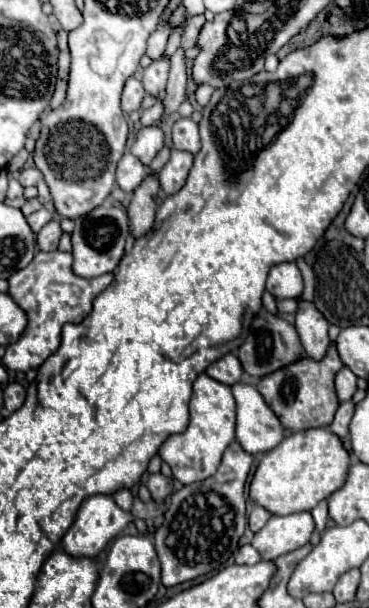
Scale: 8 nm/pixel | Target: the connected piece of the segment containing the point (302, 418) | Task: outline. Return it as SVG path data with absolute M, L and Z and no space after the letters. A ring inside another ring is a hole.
M331 342L323 360L317 362L309 356L301 356L295 362L283 366L281 370L275 370L275 372L263 376L257 382L257 390L263 394L265 402L269 406L273 406L275 414L279 416L279 420L285 428L289 428L289 430L307 430L313 426L327 428L333 422L333 416L339 408L333 380L335 380L335 374L343 366L345 364L341 362L341 358L337 354L335 342Z

